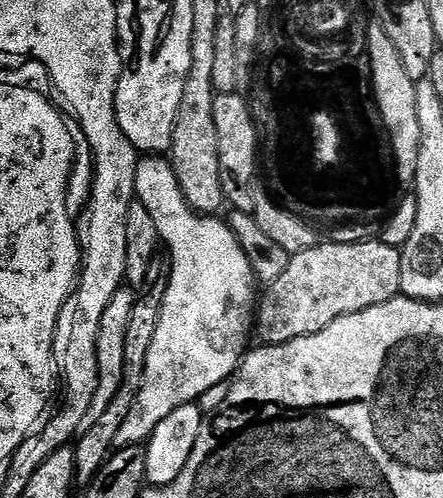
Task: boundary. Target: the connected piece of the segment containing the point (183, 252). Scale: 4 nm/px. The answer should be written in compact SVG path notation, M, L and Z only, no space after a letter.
M166 157L139 158L134 182L137 202L148 209L152 221L156 221L158 238L170 250L170 284L162 295L160 325L156 325L156 337L152 337L152 349L148 349L148 361L144 369L144 381L138 394L136 409L128 413L120 433L116 433L119 448L145 444L150 434L176 409L201 400L201 395L218 387L226 378L237 372L247 354L246 334L251 334L256 319L256 295L254 299L255 273L251 259L237 243L230 226L218 217L200 215L193 211L176 181L174 166Z

